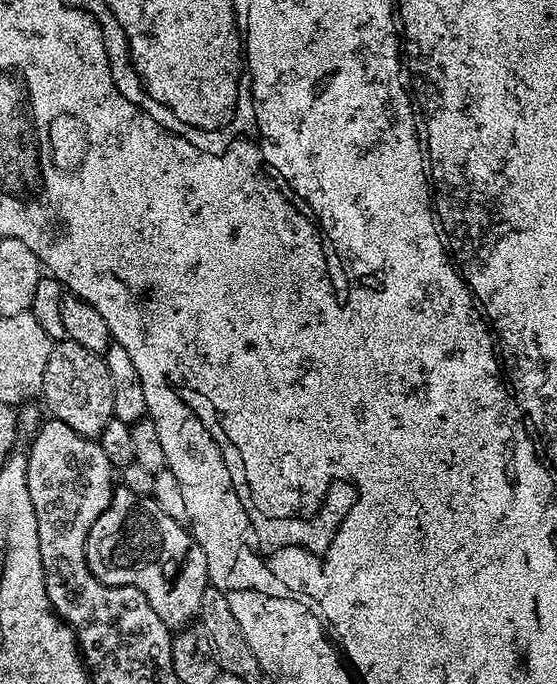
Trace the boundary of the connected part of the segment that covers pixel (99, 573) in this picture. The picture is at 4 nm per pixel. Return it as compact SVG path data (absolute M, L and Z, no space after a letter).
M123 486L113 491L106 510L90 526L84 543L88 569L103 584L129 584L146 594L146 602L169 629L179 630L197 615L202 590L210 586L206 554L181 521L170 518L151 495L143 496Z

